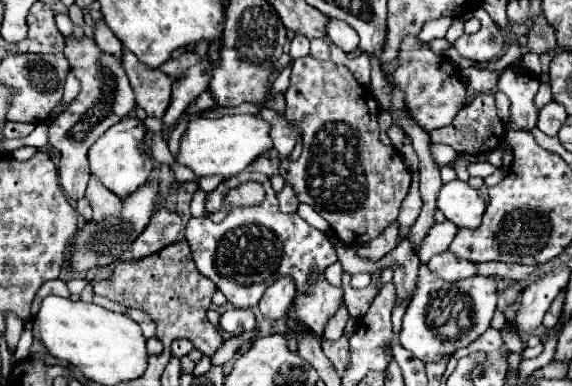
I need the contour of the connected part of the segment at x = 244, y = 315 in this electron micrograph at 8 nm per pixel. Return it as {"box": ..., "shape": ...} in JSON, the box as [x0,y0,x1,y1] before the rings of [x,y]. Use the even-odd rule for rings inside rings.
{"box":[219,309,257,333],"shape":[[[229,309],[229,311],[225,311],[221,315],[221,321],[219,323],[229,333],[233,333],[239,327],[243,327],[245,331],[251,331],[257,325],[253,309]]]}

